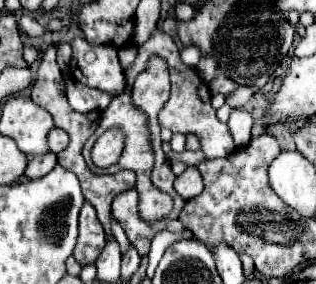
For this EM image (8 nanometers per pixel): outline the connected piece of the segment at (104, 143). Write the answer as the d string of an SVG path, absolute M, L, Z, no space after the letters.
M119 129L103 132L91 150L93 163L99 168L106 168L116 163L124 148L125 138Z

